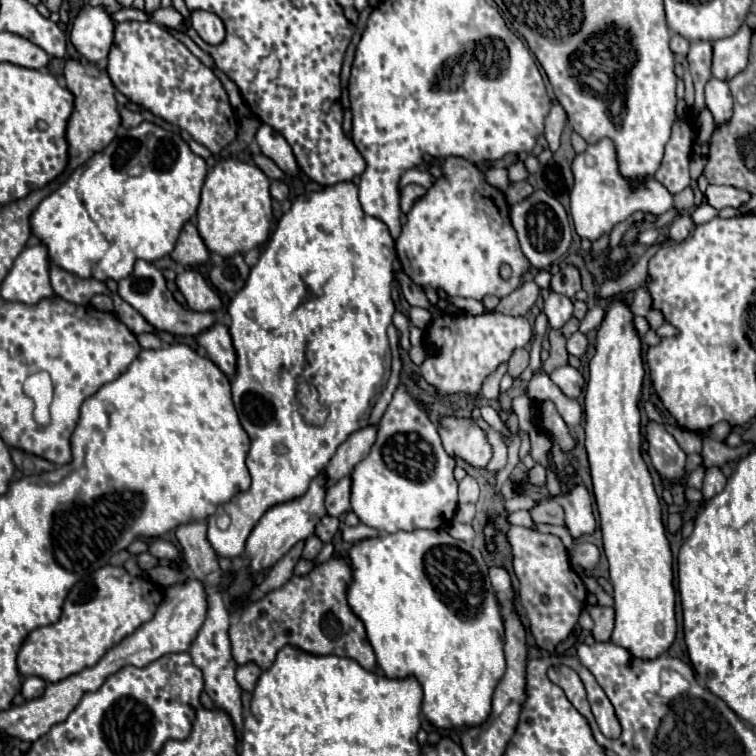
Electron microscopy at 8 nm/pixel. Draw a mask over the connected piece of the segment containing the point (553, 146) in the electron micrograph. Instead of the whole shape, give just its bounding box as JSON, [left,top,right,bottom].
[546,102,566,152]

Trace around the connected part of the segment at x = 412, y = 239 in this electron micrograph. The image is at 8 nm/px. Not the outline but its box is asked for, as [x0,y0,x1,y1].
[396,156,530,300]

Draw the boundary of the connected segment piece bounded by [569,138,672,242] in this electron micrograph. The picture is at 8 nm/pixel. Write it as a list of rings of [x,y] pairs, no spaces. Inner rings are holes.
[[[608,138],[596,144],[588,144],[588,148],[574,158],[572,172],[576,182],[569,194],[570,215],[574,220],[574,228],[582,240],[596,242],[600,236],[610,234],[618,222],[628,220],[638,210],[664,214],[666,210],[672,208],[672,194],[664,184],[658,184],[658,180],[650,178],[638,184],[630,184],[620,176],[616,150]]]

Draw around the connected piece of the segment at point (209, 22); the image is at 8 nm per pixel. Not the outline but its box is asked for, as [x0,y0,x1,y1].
[192,10,226,46]

